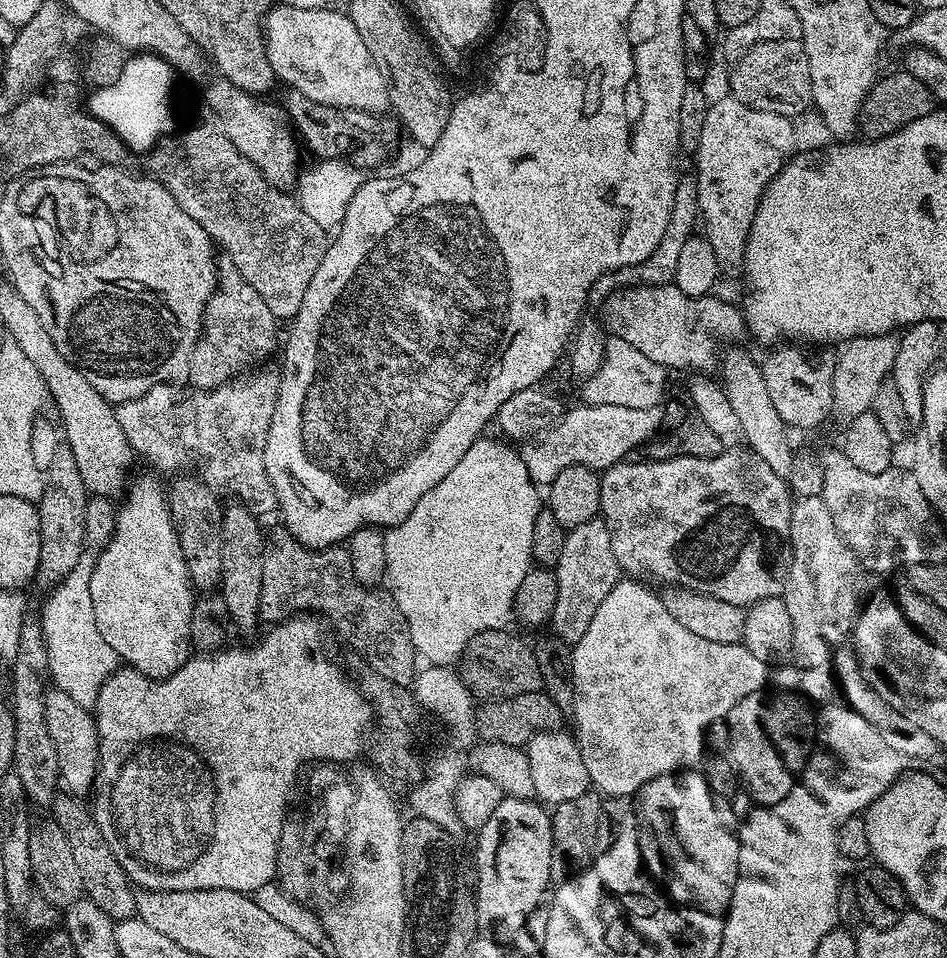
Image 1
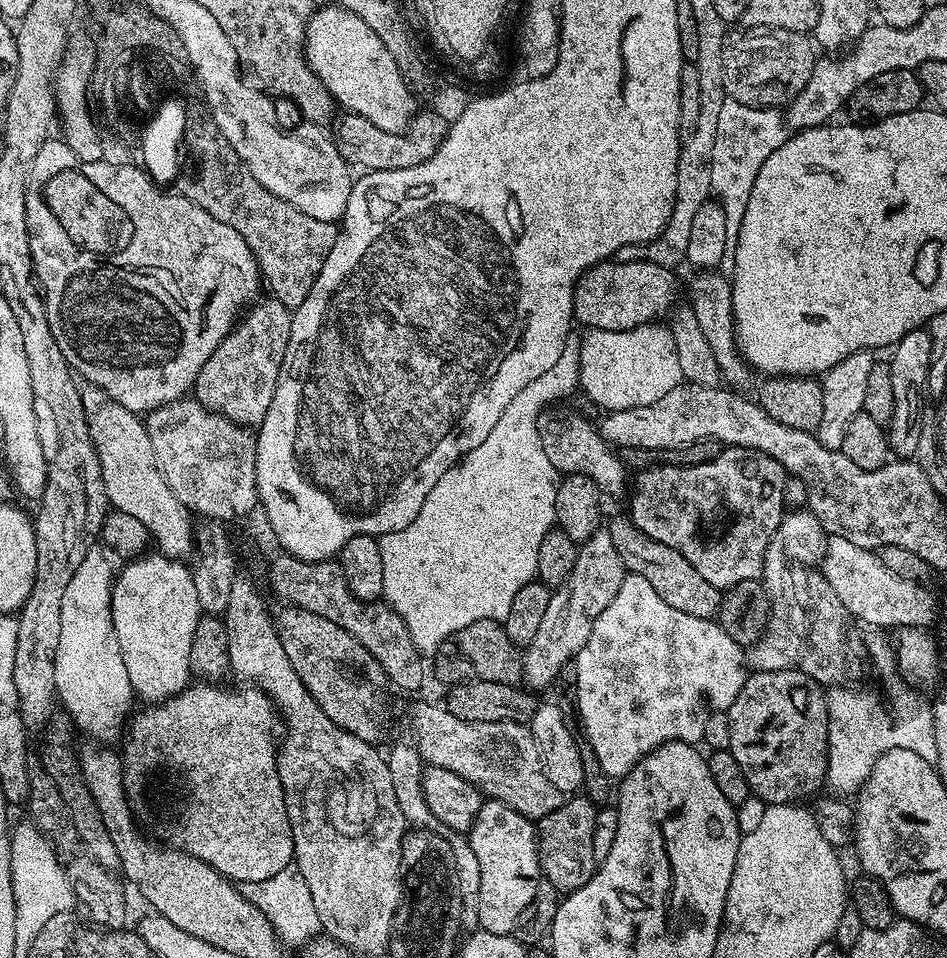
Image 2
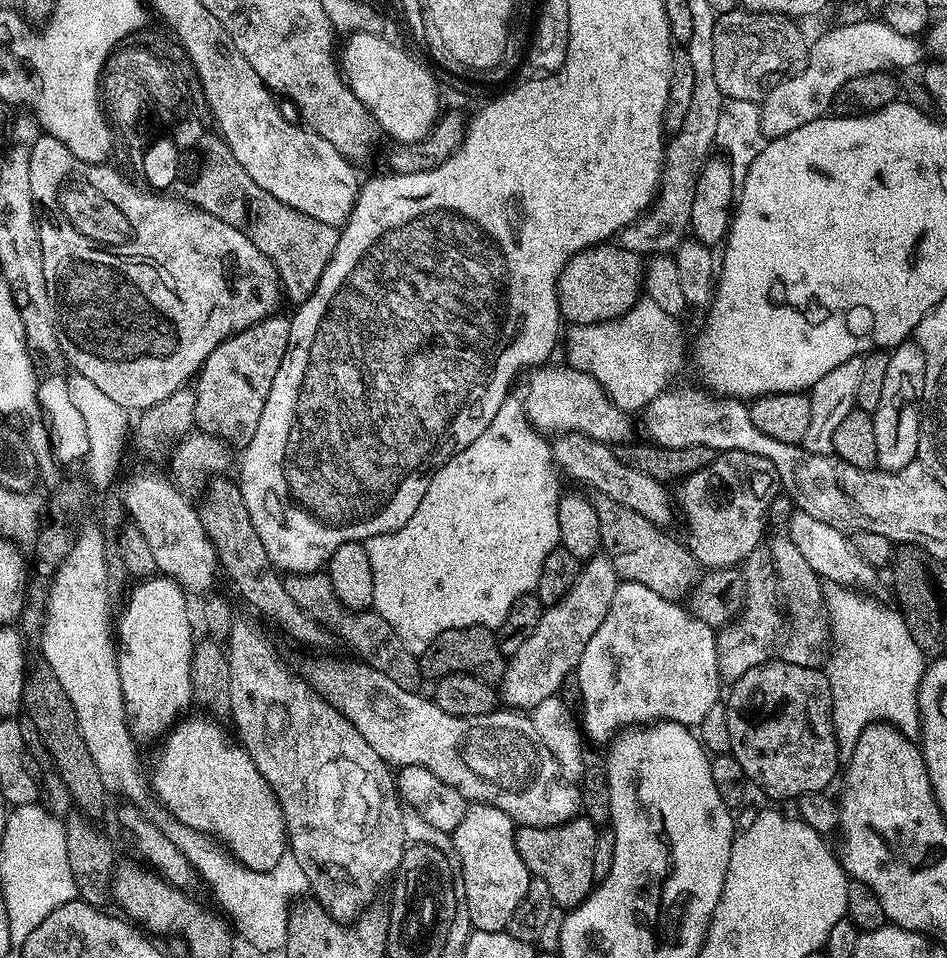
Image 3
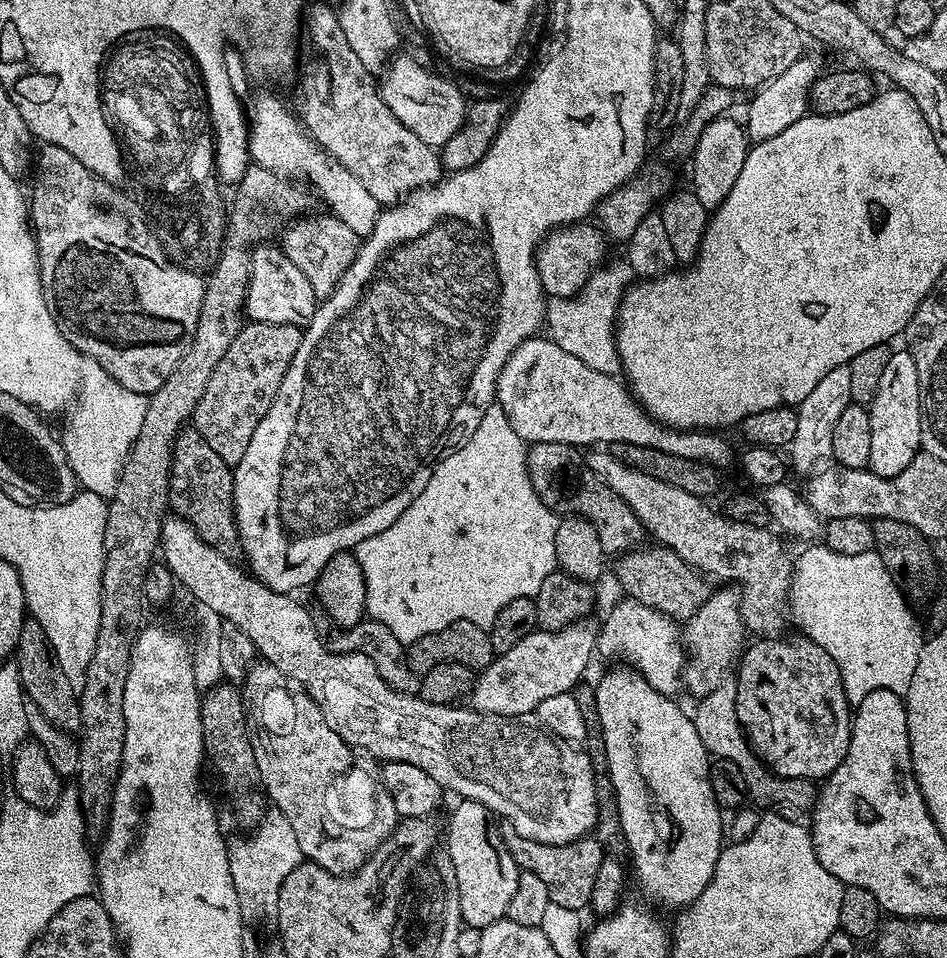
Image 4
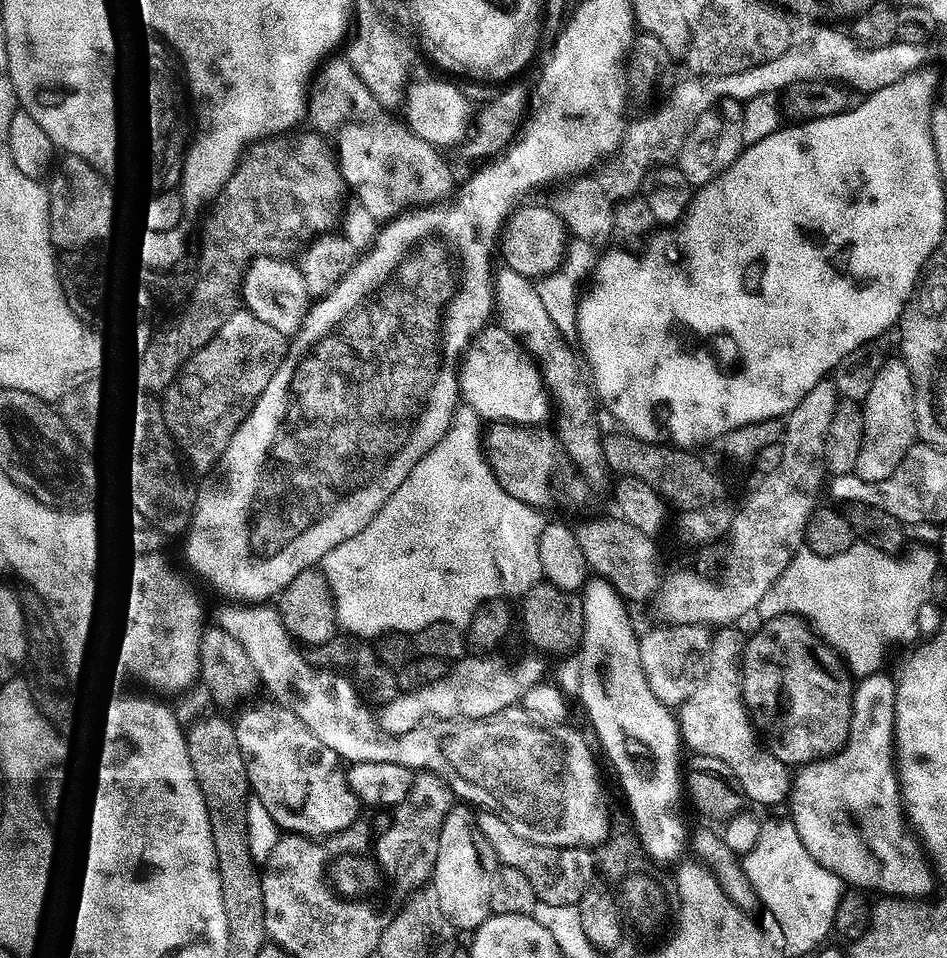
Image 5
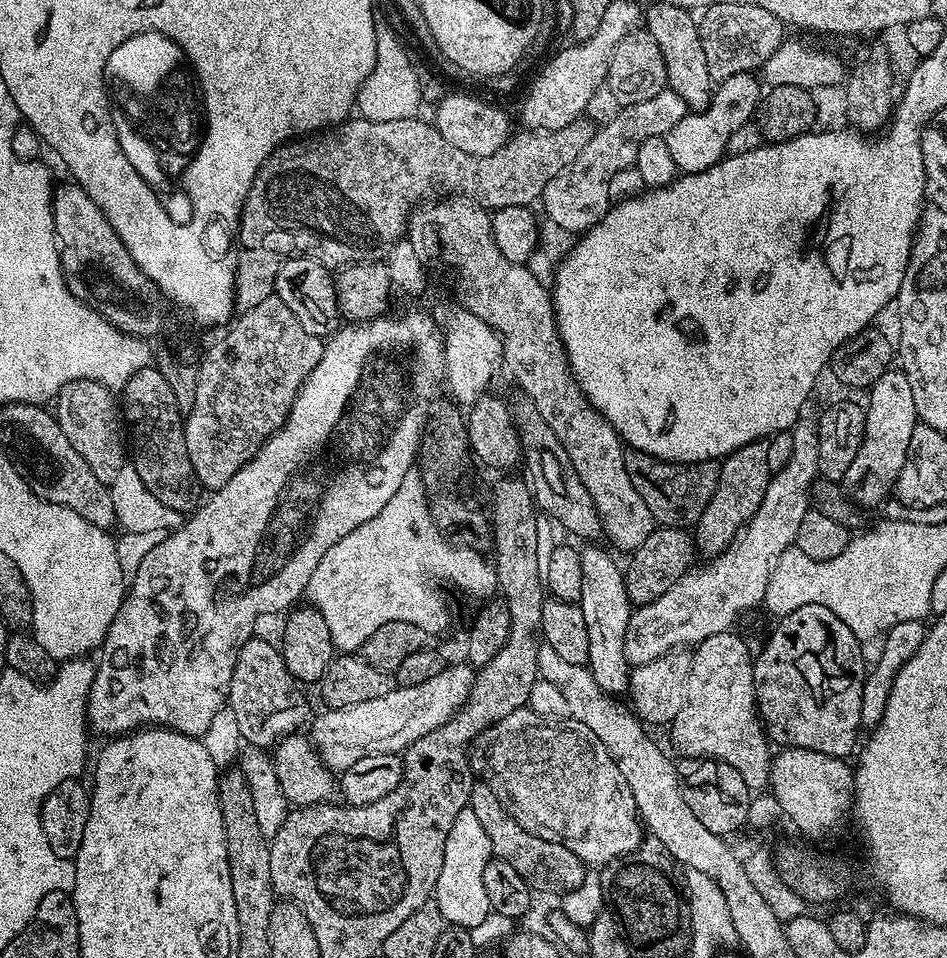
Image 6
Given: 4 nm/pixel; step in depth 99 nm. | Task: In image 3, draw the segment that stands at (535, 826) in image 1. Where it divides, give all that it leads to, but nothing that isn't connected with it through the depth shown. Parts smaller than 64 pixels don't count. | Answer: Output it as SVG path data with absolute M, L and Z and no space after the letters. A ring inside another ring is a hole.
M469 803L462 822L450 834L452 845L460 859L458 880L462 885L462 899L470 910L470 922L477 932L503 932L510 922L510 914L518 910L518 902L526 894L530 873L526 862L514 846L517 825L502 810L489 804Z

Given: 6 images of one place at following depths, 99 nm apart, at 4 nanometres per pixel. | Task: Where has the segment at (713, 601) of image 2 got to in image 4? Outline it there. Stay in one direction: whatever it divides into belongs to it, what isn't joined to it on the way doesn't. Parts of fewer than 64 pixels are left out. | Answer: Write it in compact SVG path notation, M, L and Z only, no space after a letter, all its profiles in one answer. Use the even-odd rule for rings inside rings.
M562 442L531 445L528 448L528 477L538 498L542 498L542 502L550 511L564 516L581 516L583 520L589 520L594 526L594 530L598 530L598 538L602 542L605 553L631 552L641 543L640 539L645 539L644 527L638 522L634 510L630 510L630 506L626 506L626 502L622 502L622 498L618 498L618 494L614 494L614 490L610 490L610 486L606 486L606 482L602 482L588 469L585 453L579 447Z

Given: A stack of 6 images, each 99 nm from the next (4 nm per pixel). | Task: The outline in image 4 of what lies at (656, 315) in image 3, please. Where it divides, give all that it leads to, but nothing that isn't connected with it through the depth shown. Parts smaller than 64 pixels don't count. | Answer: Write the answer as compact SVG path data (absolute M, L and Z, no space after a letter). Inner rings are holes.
M608 282L604 286L608 291L594 304L594 312L588 310L580 312L578 301L549 297L545 303L545 327L549 339L560 349L566 351L574 358L581 359L591 369L608 375L617 375L621 371L620 353L617 350L615 338L615 325L618 320L619 306L624 299L625 285L618 282Z

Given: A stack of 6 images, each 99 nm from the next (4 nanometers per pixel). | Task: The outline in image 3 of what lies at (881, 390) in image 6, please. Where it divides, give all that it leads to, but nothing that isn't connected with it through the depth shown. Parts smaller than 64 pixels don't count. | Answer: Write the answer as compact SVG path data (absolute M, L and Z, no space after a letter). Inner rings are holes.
M905 342L891 349L886 366L886 382L882 382L882 402L878 402L878 410L872 413L878 465L883 471L897 472L917 459L925 382L926 358L918 345Z

